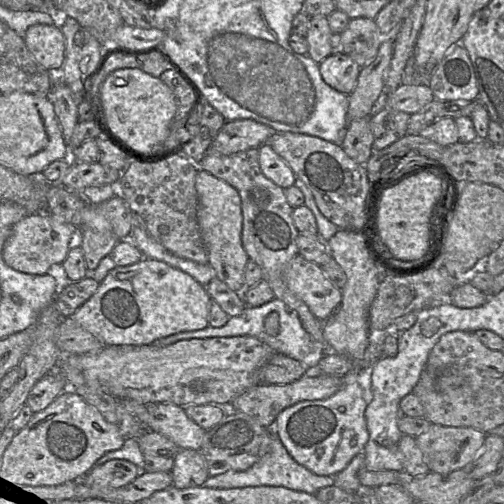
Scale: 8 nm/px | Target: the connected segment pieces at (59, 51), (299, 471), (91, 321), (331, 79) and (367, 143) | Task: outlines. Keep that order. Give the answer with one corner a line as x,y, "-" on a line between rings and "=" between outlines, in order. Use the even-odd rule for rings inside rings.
55,25
30,26
24,37
35,60
50,73
58,73
65,60
65,37
=
274,422
266,427
271,430
270,450
250,468
243,471
229,470
222,474
208,476
203,486
210,488
240,488
248,486
282,486
291,490
315,494
319,489
334,485
334,476
320,476
297,463
287,452
276,432
=
143,258
135,264
117,266
111,270
93,296
70,317
104,346
149,345
163,337
209,326
211,301
206,287
188,273
163,261
=
331,54
319,63
323,80
335,90
349,96
355,89
360,66
347,54
=
370,118
350,121
341,147
358,164
365,165
373,154
374,136

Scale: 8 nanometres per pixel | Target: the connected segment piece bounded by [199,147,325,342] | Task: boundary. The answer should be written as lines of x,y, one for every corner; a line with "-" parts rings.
255,147
231,155
222,155
208,150
199,163
199,169
204,169
224,180
239,192
243,213
242,243
249,260
259,265
263,279
272,288
275,298
297,313
311,337
317,342
325,342
323,322
317,319
307,305
287,286
285,269
299,254
297,237
300,232
295,227
293,208
286,199
284,189
267,178
261,170
259,148

